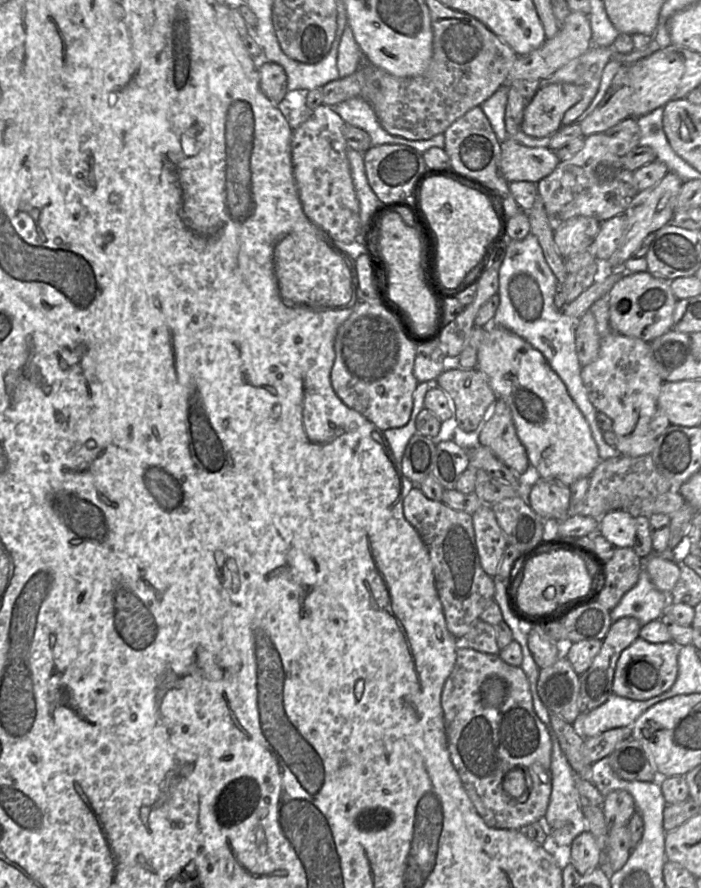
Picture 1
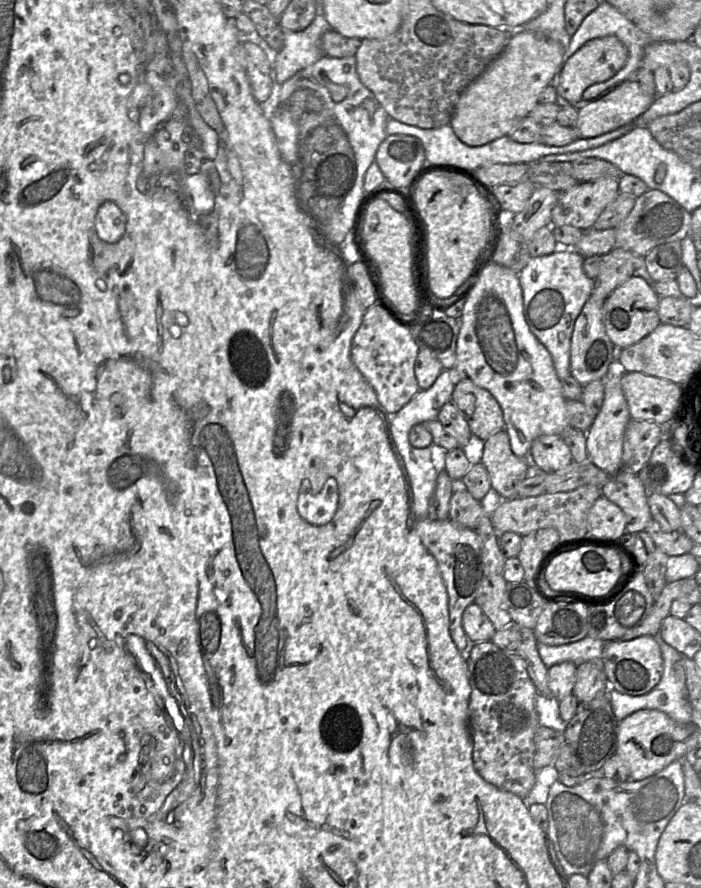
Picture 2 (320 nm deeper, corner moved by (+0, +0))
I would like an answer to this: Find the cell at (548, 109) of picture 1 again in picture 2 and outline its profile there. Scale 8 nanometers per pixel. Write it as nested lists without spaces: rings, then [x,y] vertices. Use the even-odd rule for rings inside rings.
[[[605,36],[587,41],[565,63],[559,85],[556,88],[557,103],[576,104],[582,99],[583,92],[590,86],[607,81],[621,70],[628,59],[628,50],[616,36]]]

